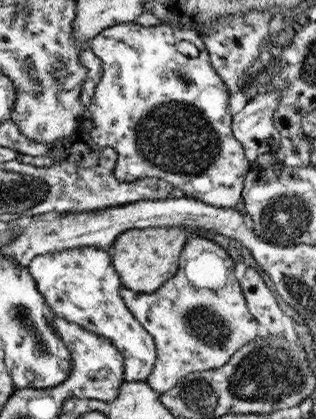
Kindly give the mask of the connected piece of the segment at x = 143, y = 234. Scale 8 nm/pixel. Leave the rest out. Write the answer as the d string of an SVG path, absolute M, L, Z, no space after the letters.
M156 227L132 229L118 236L111 256L112 265L120 275L123 286L133 290L134 293L151 294L158 290L177 274L180 255L186 247L190 234L192 230L189 228Z

